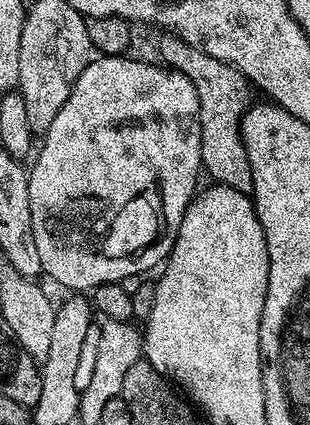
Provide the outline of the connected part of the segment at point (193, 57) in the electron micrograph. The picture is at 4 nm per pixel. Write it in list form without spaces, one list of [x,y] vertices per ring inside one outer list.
[[[168,38],[160,44],[159,59],[169,68],[176,69],[194,86],[200,103],[200,129],[204,135],[204,145],[200,162],[205,173],[213,177],[215,183],[248,192],[252,186],[252,171],[248,165],[248,155],[242,139],[242,117],[250,107],[253,89],[248,79],[226,62],[206,54],[200,48],[187,44],[179,38]]]

